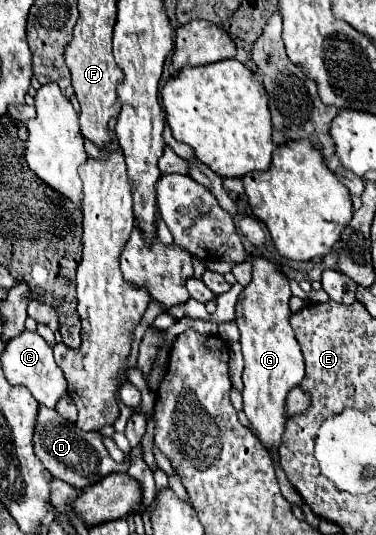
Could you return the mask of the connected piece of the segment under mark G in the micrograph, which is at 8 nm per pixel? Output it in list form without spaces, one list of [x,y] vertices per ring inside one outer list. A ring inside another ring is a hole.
[[[257,258],[253,262],[253,280],[241,292],[237,302],[237,324],[241,332],[241,346],[245,358],[243,412],[251,422],[251,432],[257,436],[257,440],[271,456],[279,450],[285,426],[289,422],[285,408],[287,394],[305,378],[303,354],[289,324],[289,298],[291,288],[287,278],[281,272],[277,272],[277,268],[269,260]]]

